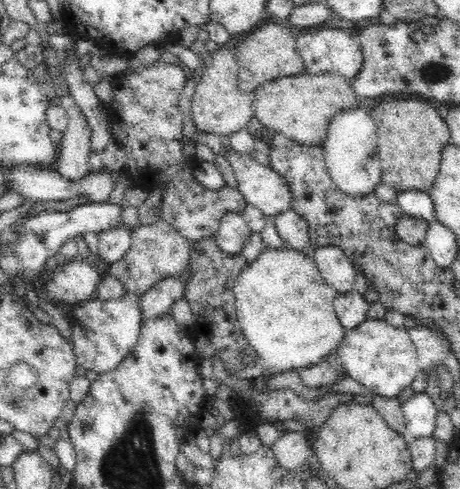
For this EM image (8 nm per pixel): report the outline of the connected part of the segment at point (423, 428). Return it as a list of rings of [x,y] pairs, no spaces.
[[[415,393],[401,403],[406,434],[410,439],[421,439],[434,435],[439,413],[433,399],[426,393]]]

